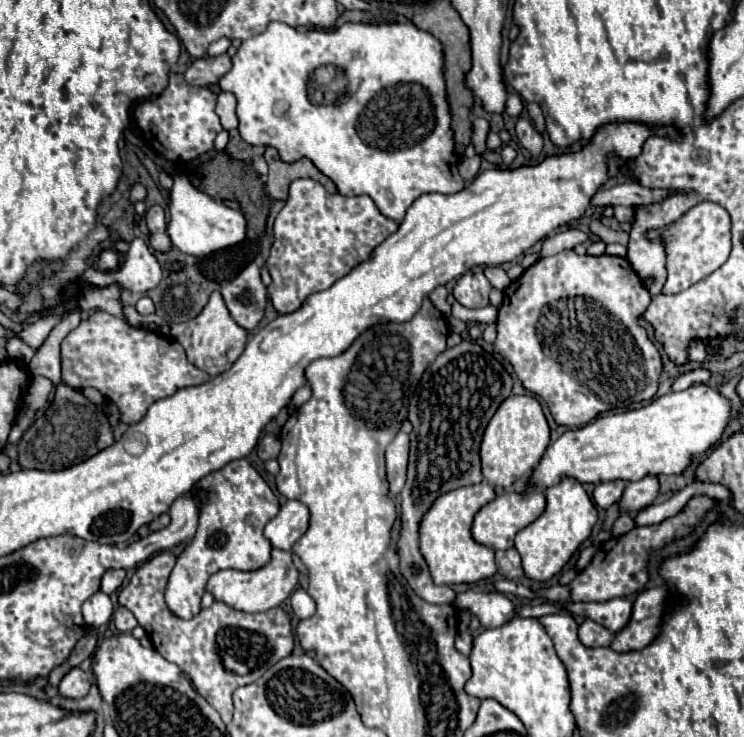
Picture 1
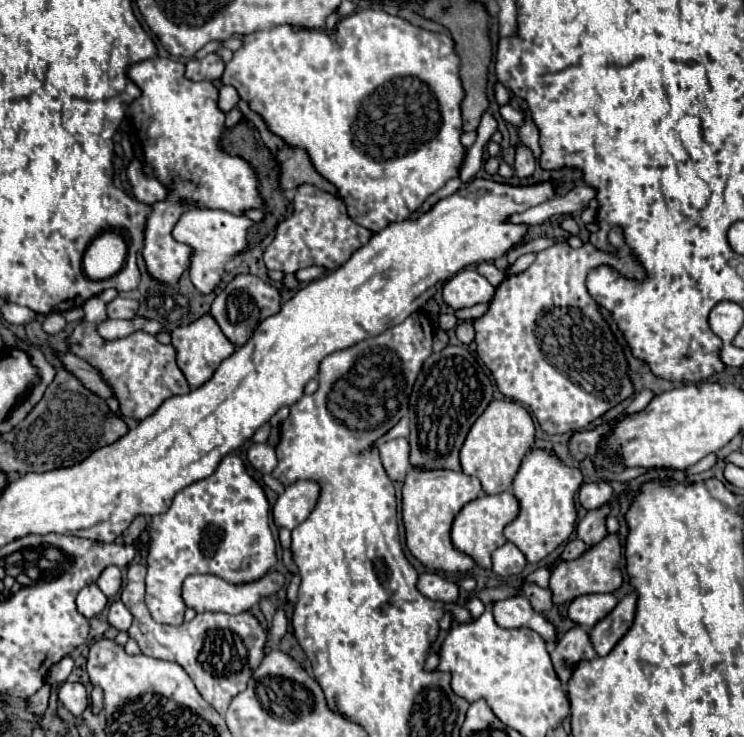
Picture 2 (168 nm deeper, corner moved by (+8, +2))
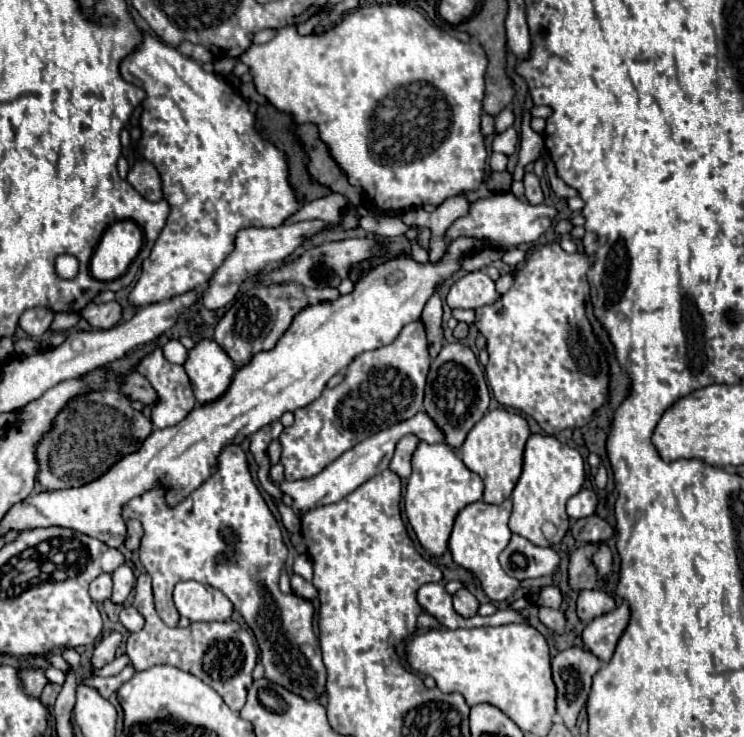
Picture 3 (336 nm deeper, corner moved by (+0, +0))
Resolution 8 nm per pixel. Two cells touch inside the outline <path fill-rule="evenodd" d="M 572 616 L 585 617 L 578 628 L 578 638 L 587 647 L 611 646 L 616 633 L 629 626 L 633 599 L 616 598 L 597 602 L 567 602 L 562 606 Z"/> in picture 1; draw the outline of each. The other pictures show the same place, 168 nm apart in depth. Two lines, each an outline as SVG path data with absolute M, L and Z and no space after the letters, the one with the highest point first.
M616 598L609 601L597 602L567 602L562 606L572 616L592 619L606 627L613 634L619 633L629 626L633 609L633 599Z
M586 618L578 628L578 638L587 647L607 647L611 646L616 634L600 623Z

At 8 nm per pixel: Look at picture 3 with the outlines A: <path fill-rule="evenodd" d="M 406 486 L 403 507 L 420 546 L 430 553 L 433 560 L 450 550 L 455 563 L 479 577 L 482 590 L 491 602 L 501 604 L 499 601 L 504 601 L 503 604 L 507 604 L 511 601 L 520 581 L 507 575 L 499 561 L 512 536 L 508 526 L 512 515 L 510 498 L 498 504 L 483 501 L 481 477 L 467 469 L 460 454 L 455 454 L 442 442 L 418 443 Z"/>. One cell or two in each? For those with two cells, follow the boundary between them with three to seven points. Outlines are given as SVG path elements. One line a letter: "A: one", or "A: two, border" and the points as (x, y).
A: two, border (481, 500), (470, 502), (456, 515), (448, 538), (449, 549)

